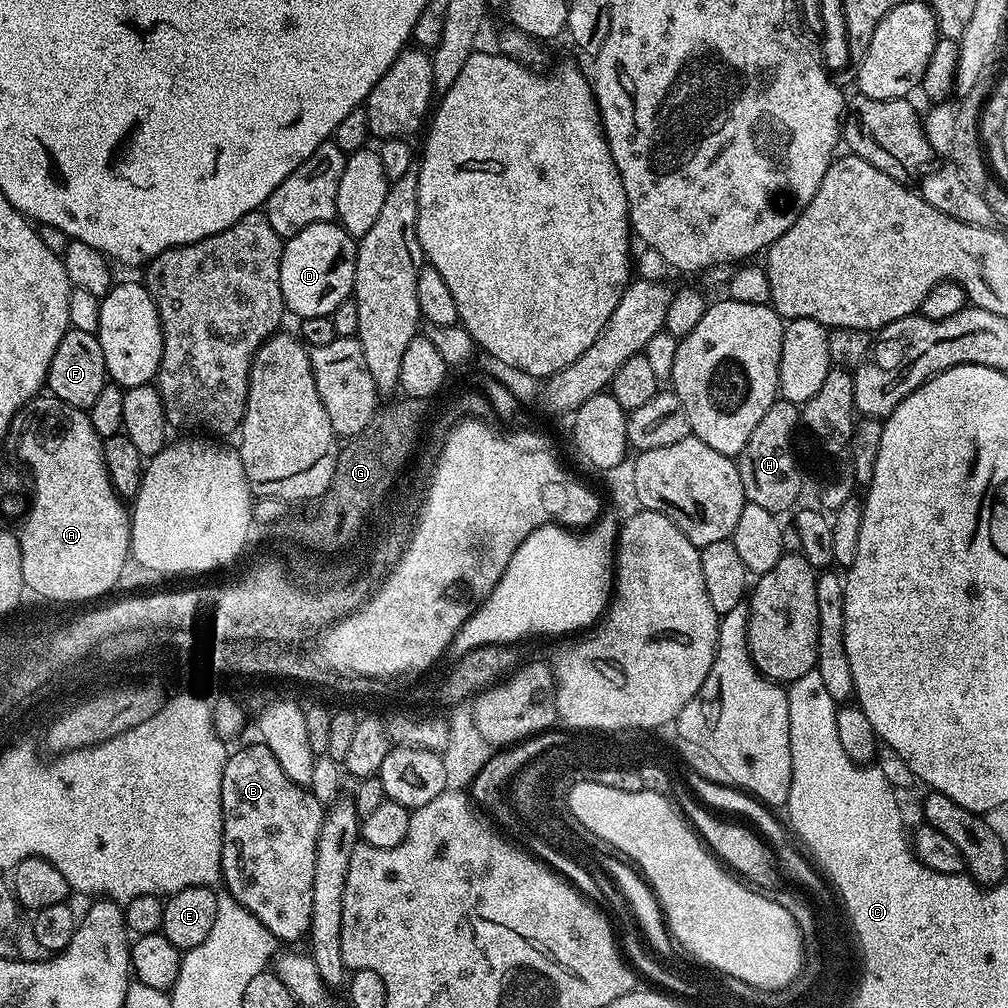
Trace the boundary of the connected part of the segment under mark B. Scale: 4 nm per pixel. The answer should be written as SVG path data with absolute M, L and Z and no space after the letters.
M255 743L248 744L237 752L235 749L229 755L226 766L222 770L222 858L220 859L222 884L223 887L228 887L225 888L227 895L235 898L246 910L250 910L250 914L254 914L254 918L258 918L258 922L262 922L262 926L266 926L266 930L270 930L270 934L274 934L277 941L303 941L307 937L310 926L310 910L314 910L314 858L318 850L318 838L326 808L318 802L318 798L314 798L314 794L305 785L295 784L293 780L286 778L286 770L278 766L278 758L270 754L270 750L264 743Z

